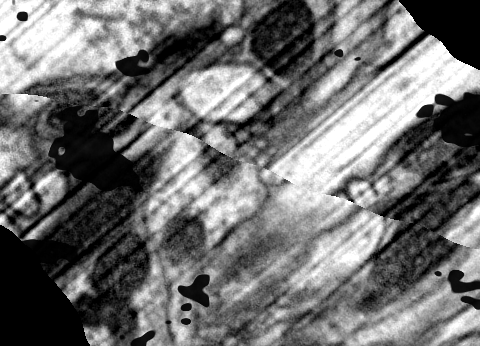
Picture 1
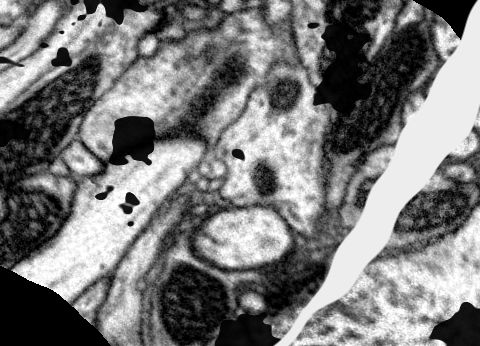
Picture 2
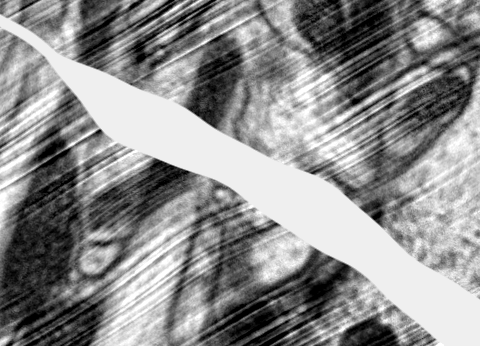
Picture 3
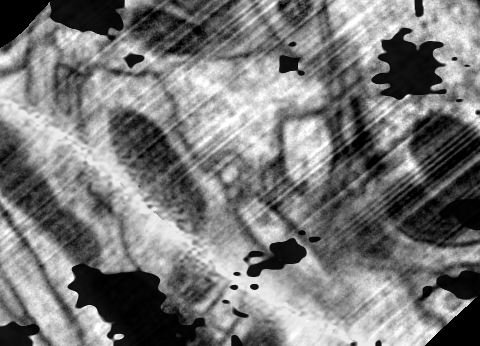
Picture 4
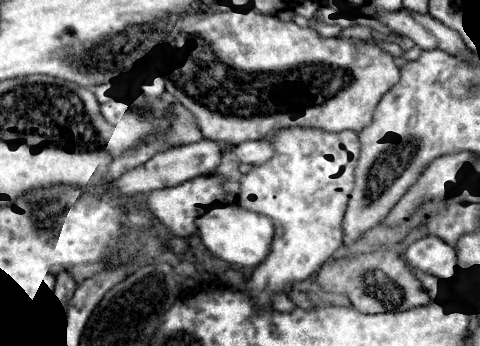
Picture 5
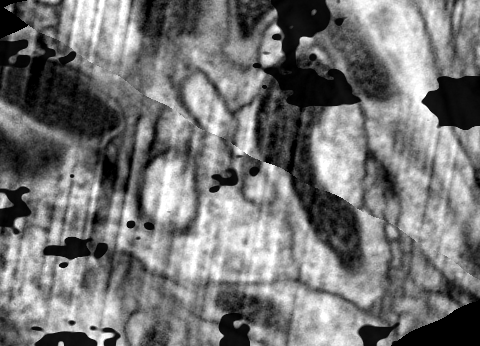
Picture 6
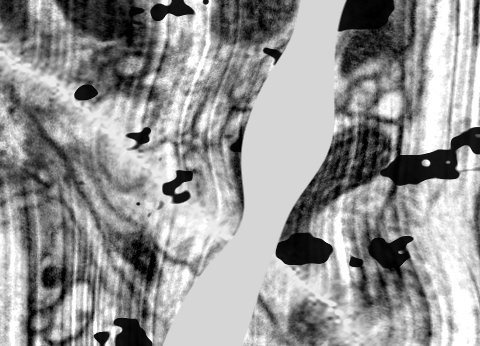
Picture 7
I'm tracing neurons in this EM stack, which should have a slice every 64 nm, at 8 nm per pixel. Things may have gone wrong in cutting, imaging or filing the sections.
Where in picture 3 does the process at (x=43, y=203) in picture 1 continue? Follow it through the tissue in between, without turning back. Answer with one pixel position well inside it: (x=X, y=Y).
(x=426, y=34)

